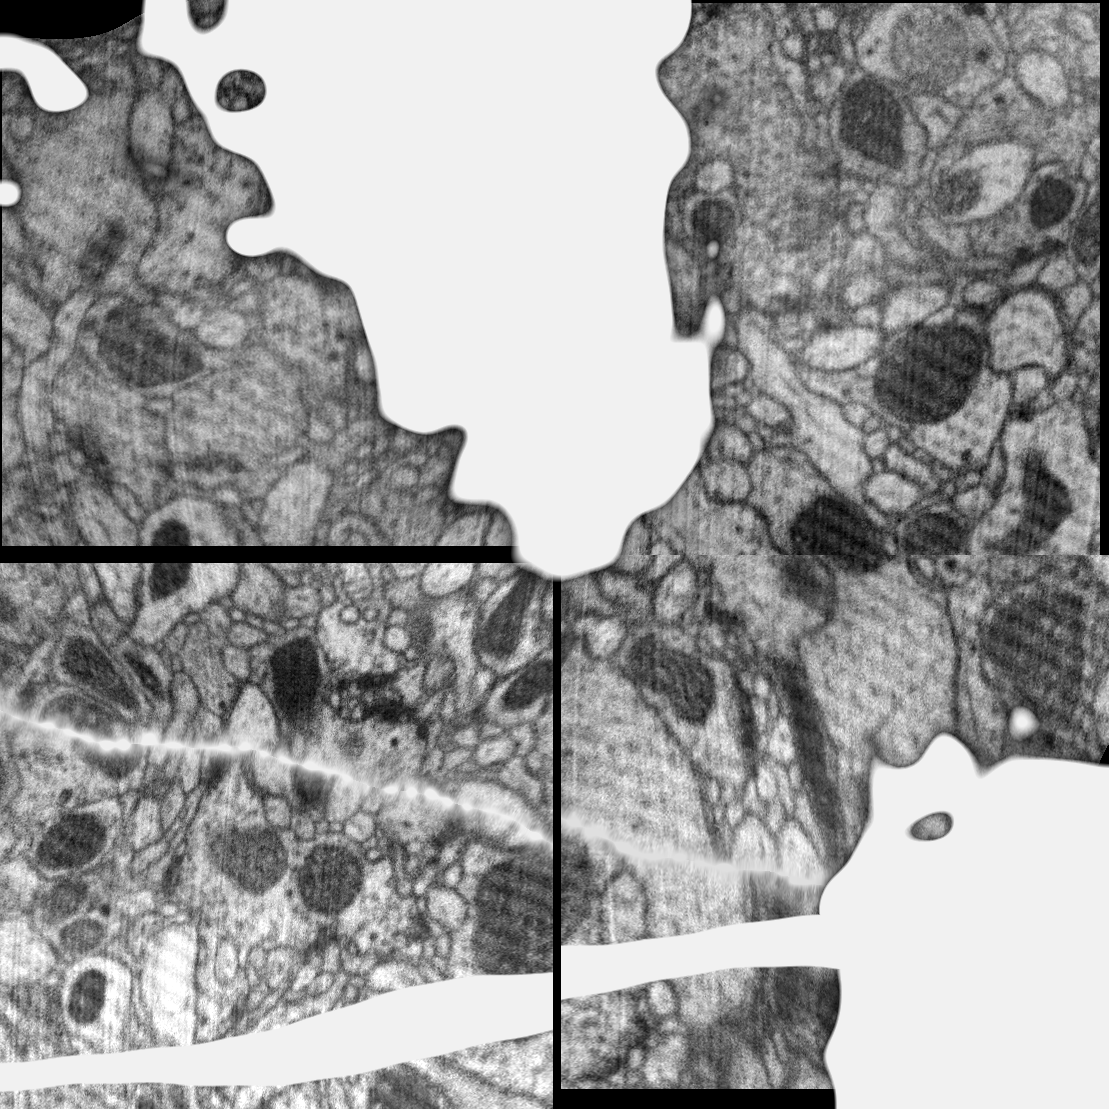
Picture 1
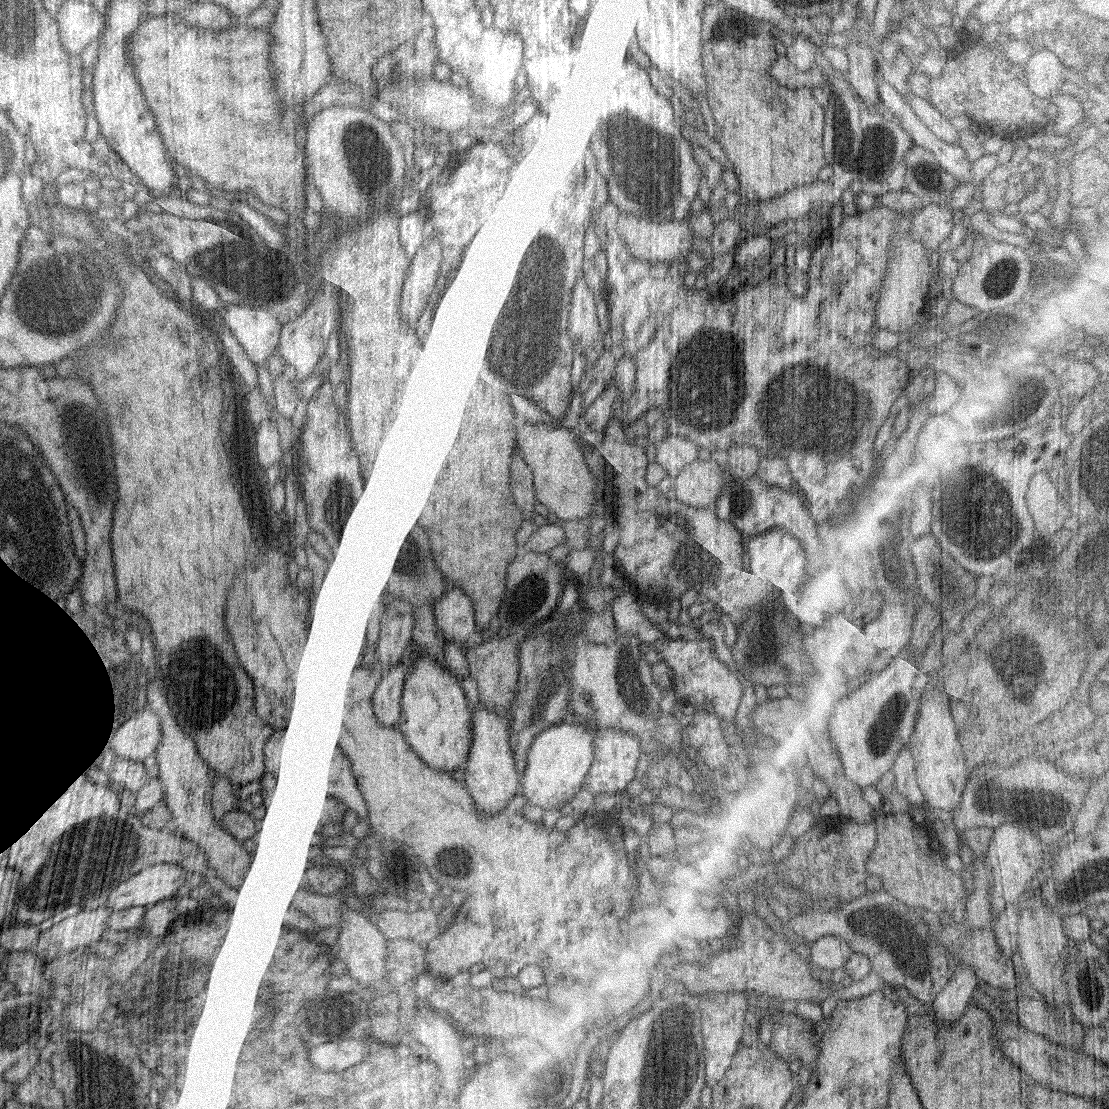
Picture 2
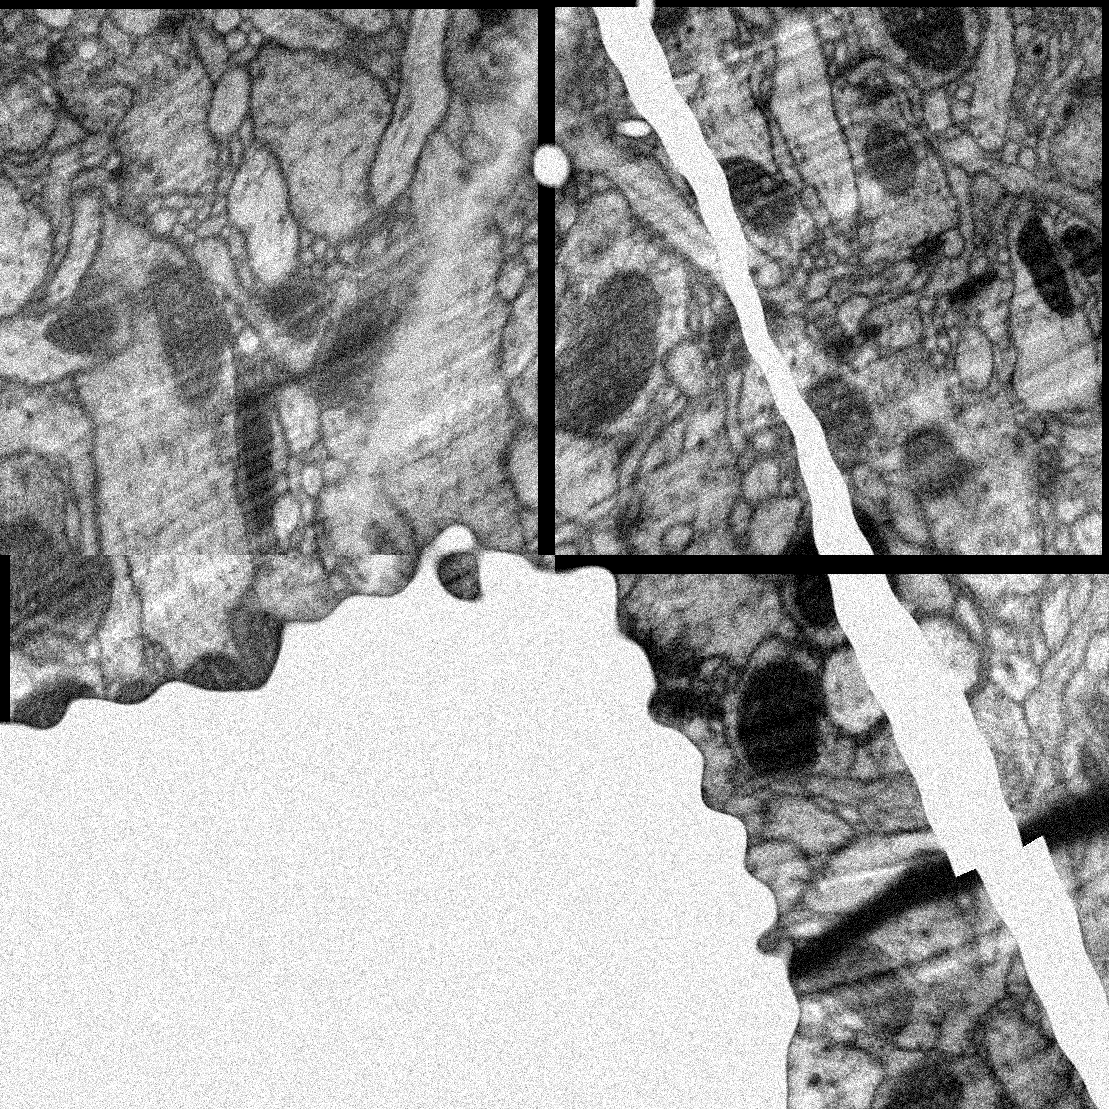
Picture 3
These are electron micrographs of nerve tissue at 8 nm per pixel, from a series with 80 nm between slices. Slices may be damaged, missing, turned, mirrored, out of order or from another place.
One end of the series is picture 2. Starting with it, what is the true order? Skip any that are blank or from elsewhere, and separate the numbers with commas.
2, 1, 3

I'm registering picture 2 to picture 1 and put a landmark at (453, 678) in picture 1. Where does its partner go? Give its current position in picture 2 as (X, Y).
(590, 627)

